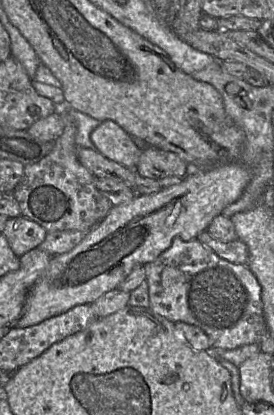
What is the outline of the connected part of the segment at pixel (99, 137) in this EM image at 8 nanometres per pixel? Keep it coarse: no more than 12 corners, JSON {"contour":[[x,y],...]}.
{"contour":[[115,122],[91,132],[94,149],[135,169],[140,143]]}

